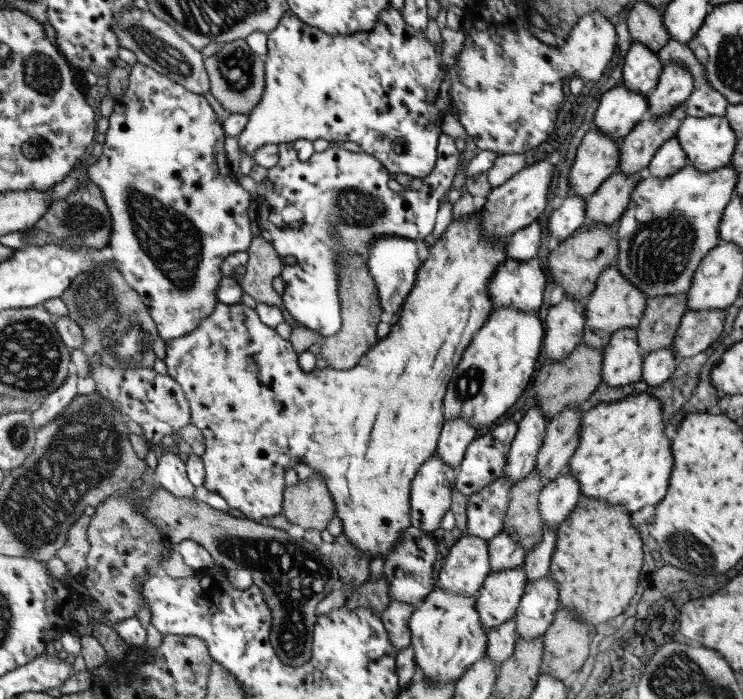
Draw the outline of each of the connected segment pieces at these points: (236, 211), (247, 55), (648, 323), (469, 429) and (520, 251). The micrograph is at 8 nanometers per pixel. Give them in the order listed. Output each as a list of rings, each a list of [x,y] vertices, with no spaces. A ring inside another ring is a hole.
[[[135,62],[128,75],[128,86],[121,94],[121,99],[114,102],[113,112],[107,121],[108,127],[102,136],[104,137],[102,152],[94,163],[87,165],[87,177],[101,191],[101,196],[105,201],[104,205],[111,219],[107,246],[111,250],[112,264],[147,307],[147,313],[156,326],[158,337],[165,344],[168,340],[189,335],[214,310],[218,301],[216,299],[216,286],[221,278],[221,259],[233,253],[246,251],[250,245],[252,236],[249,231],[248,208],[253,200],[251,200],[249,193],[236,182],[237,176],[229,168],[223,150],[224,132],[222,126],[202,95],[189,92],[186,88],[177,85],[175,81]]]
[[[243,39],[221,44],[219,52],[204,59],[209,94],[229,114],[246,114],[259,102],[264,89],[264,60],[249,50]]]
[[[686,293],[666,294],[665,296],[646,297],[645,308],[641,320],[636,326],[638,351],[644,357],[647,353],[669,347],[672,344],[680,318],[686,312]]]
[[[461,416],[443,421],[436,442],[436,456],[440,457],[443,464],[457,468],[467,445],[476,438],[475,431],[472,424]]]
[[[537,220],[510,234],[507,238],[508,243],[504,246],[507,258],[525,262],[535,257],[540,244],[539,238],[541,238],[541,231]]]

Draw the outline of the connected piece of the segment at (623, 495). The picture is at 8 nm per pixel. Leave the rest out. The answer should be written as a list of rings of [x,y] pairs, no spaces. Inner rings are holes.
[[[638,392],[615,402],[601,402],[581,414],[578,445],[569,457],[566,472],[572,473],[582,496],[593,496],[601,502],[620,504],[630,516],[665,496],[667,478],[671,474],[671,450],[669,440],[663,434],[664,419],[660,402],[651,392]]]

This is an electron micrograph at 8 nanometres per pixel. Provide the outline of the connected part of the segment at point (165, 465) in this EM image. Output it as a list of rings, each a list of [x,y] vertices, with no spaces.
[[[161,448],[157,465],[153,470],[156,482],[174,497],[195,499],[194,486],[189,482],[184,467],[184,458],[177,453]]]

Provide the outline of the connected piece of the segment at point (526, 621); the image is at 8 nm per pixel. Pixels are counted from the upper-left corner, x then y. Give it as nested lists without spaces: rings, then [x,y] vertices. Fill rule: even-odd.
[[[549,576],[527,583],[513,616],[516,636],[541,637],[559,606],[557,585]]]

